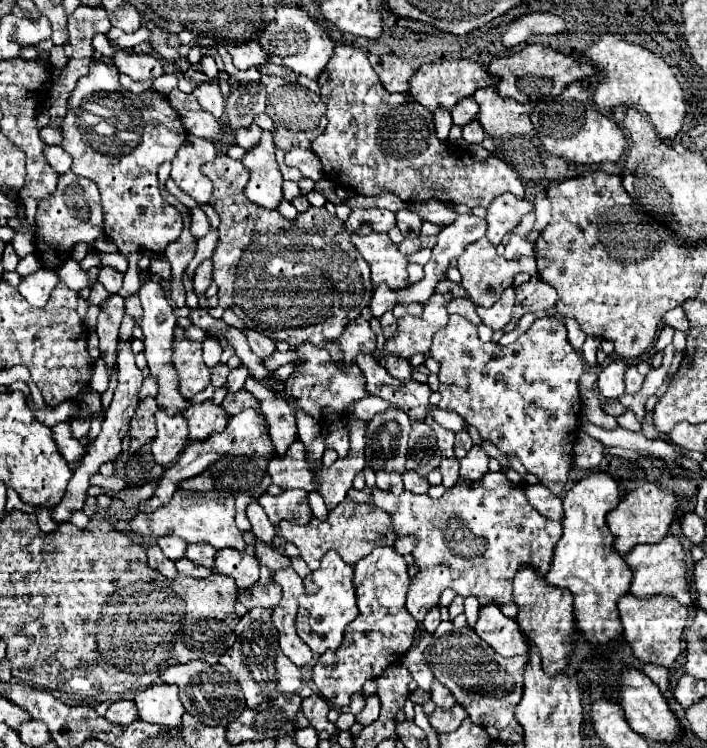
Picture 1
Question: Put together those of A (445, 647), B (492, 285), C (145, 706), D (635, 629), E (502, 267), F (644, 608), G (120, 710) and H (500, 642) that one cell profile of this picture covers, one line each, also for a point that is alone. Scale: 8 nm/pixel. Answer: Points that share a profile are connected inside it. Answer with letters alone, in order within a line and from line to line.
A
B E
C
D F
G
H

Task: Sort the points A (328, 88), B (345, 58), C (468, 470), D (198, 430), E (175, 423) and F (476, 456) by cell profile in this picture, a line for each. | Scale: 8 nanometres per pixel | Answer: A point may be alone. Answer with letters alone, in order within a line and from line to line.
A B
C F
D
E

